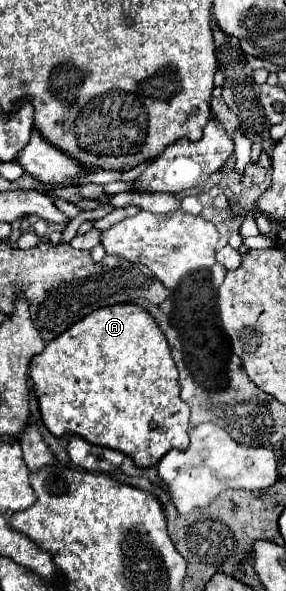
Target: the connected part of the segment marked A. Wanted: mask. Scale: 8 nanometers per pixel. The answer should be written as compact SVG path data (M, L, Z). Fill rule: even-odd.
M118 303L88 317L52 339L30 363L30 377L40 401L42 421L56 437L78 435L88 443L110 447L132 457L138 467L156 465L170 449L188 447L190 407L182 401L178 369L168 341L156 321L136 303Z

